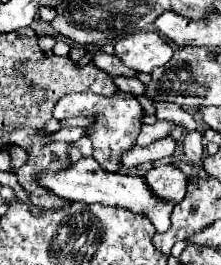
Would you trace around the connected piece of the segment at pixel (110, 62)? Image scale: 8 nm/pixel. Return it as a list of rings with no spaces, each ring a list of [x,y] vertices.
[[[98,51],[92,57],[92,63],[104,71],[108,71],[114,77],[138,77],[136,71],[130,71],[130,67],[126,67],[116,55],[108,55],[104,51]]]

